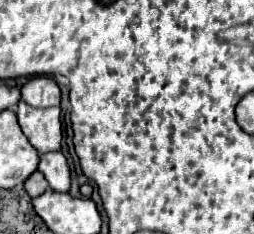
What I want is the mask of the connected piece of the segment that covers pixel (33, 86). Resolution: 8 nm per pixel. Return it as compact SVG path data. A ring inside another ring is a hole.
M32 77L22 89L22 99L32 107L56 107L60 105L60 89L50 77Z

